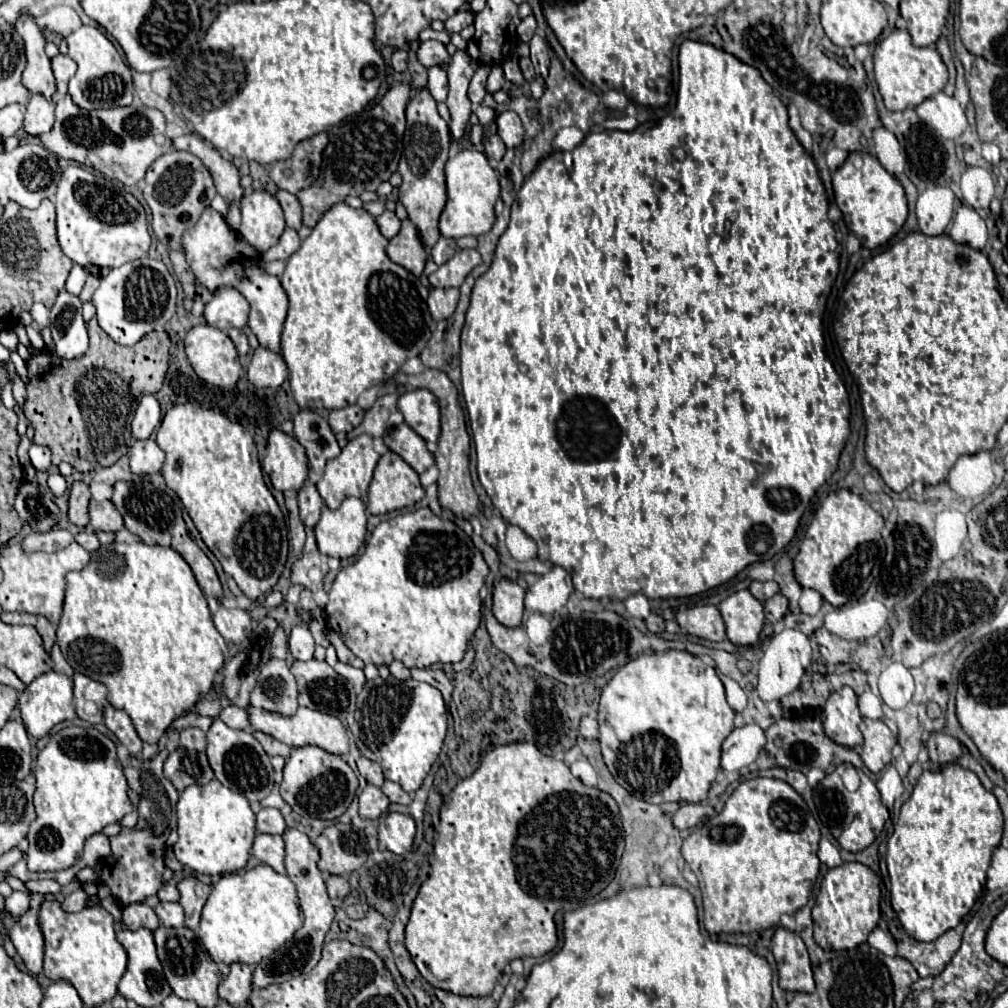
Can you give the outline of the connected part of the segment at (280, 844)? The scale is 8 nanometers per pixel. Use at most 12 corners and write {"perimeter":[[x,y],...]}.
{"perimeter":[[258,833],[252,855],[284,873],[284,837]]}

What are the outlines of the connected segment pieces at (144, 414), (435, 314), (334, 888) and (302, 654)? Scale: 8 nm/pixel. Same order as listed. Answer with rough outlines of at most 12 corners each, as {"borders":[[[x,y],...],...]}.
{"borders":[[[144,395],[134,413],[132,435],[148,439],[162,423],[154,395]],[[431,288],[428,311],[434,321],[448,319],[458,288]],[[340,875],[326,879],[332,899],[342,899],[350,893],[348,881]],[[308,625],[290,633],[290,653],[298,661],[310,661],[314,639]]]}

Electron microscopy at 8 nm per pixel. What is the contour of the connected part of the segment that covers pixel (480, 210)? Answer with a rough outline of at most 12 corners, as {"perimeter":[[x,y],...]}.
{"perimeter":[[482,151],[446,163],[450,239],[492,229],[498,175]]}

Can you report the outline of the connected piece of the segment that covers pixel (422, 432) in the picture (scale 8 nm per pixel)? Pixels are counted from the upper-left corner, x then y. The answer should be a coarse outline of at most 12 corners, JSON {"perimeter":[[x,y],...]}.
{"perimeter":[[428,389],[404,391],[398,409],[424,439],[438,441],[440,409]]}

